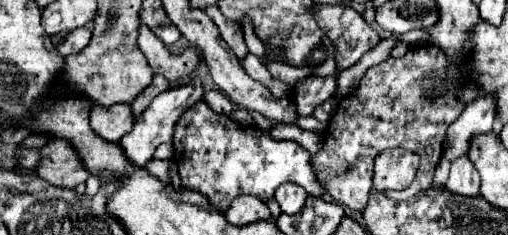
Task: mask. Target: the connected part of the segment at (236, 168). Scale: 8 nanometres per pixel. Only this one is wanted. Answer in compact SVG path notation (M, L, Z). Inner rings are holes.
M204 100L188 108L174 130L174 162L178 166L182 186L202 192L218 212L226 212L240 194L252 194L266 202L284 182L302 186L308 194L324 192L312 176L310 154L294 140L272 140L256 126L240 128L230 116L216 114Z

